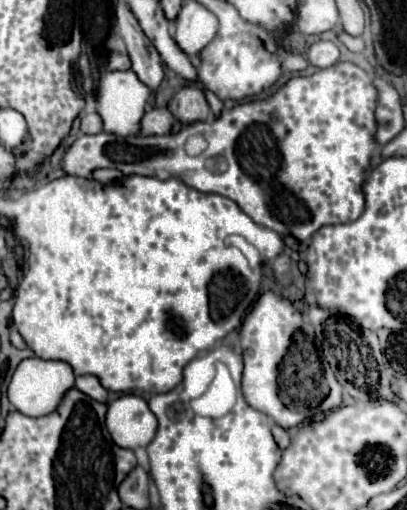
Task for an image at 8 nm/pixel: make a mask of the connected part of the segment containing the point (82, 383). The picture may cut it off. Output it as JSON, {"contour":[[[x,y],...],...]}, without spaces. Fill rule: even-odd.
{"contour":[[[84,375],[84,377],[76,377],[76,389],[80,389],[84,395],[92,397],[98,403],[104,403],[108,397],[108,391],[100,385],[100,381],[96,381],[96,377],[92,375]]]}

